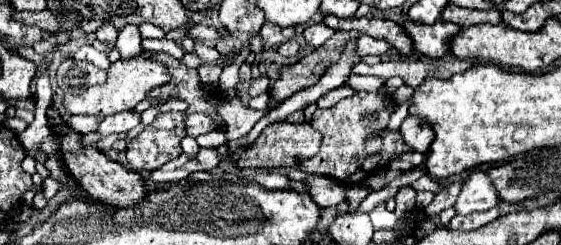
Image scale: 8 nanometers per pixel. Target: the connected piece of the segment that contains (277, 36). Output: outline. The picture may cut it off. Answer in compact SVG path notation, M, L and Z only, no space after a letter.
M264 23L262 29L260 29L260 37L262 37L262 43L264 43L264 49L272 49L272 47L278 47L282 45L284 41L288 41L290 37L294 35L294 27L290 29L282 29L274 23Z

